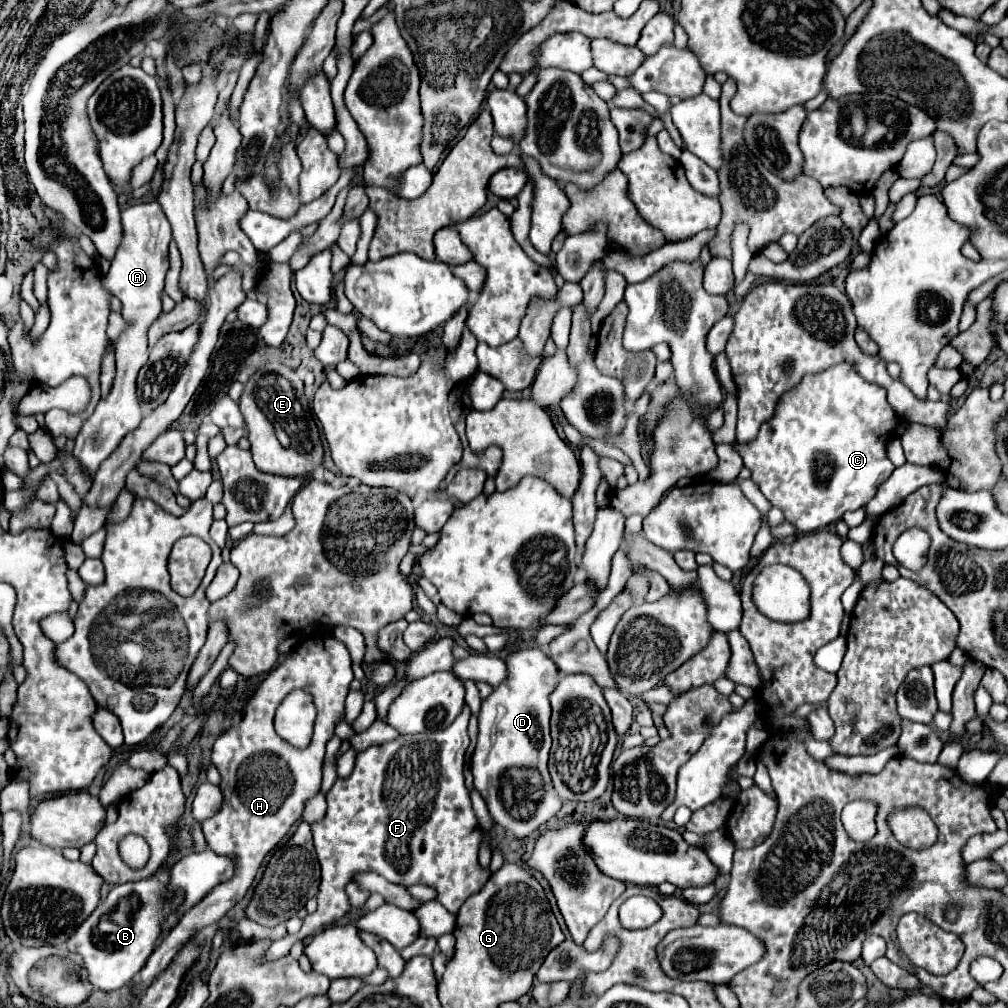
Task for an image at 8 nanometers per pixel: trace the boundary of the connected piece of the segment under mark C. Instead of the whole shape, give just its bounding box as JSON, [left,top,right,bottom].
[732,364,900,532]

